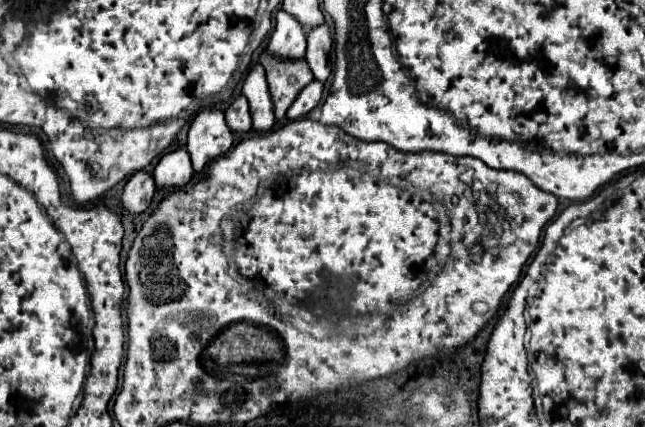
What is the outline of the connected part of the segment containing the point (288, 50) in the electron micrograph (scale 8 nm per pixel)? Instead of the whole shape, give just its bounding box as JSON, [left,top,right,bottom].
[268,10,306,60]

